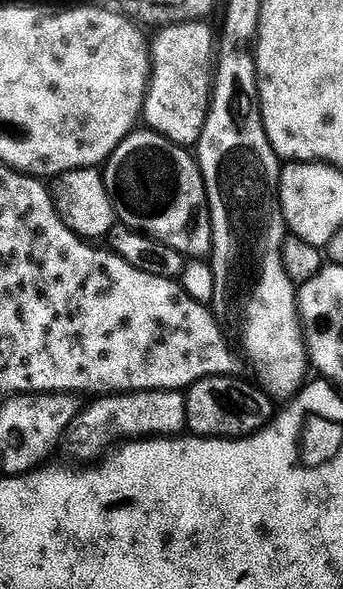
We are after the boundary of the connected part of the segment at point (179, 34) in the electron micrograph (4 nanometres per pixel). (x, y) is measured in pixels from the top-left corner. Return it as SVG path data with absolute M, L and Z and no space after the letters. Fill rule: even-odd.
M207 21L177 22L175 26L165 26L155 31L156 39L150 42L150 77L148 94L144 97L143 121L147 129L156 130L174 144L185 148L197 145L202 136L202 128L208 119L208 109L212 107L212 88L216 63L218 61L218 38L208 27Z

